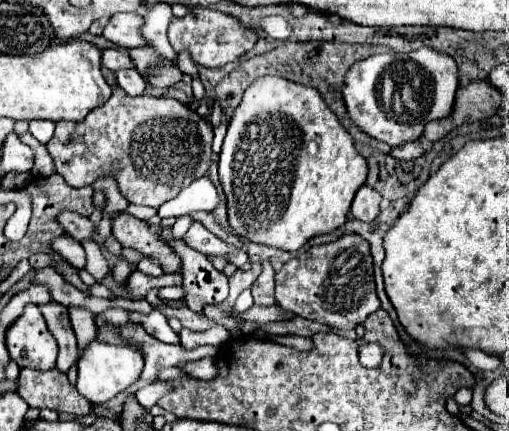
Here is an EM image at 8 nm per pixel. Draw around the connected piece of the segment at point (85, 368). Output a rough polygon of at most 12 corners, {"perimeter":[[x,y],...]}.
{"perimeter":[[93,340],[77,390],[105,404],[143,370],[143,356]]}

